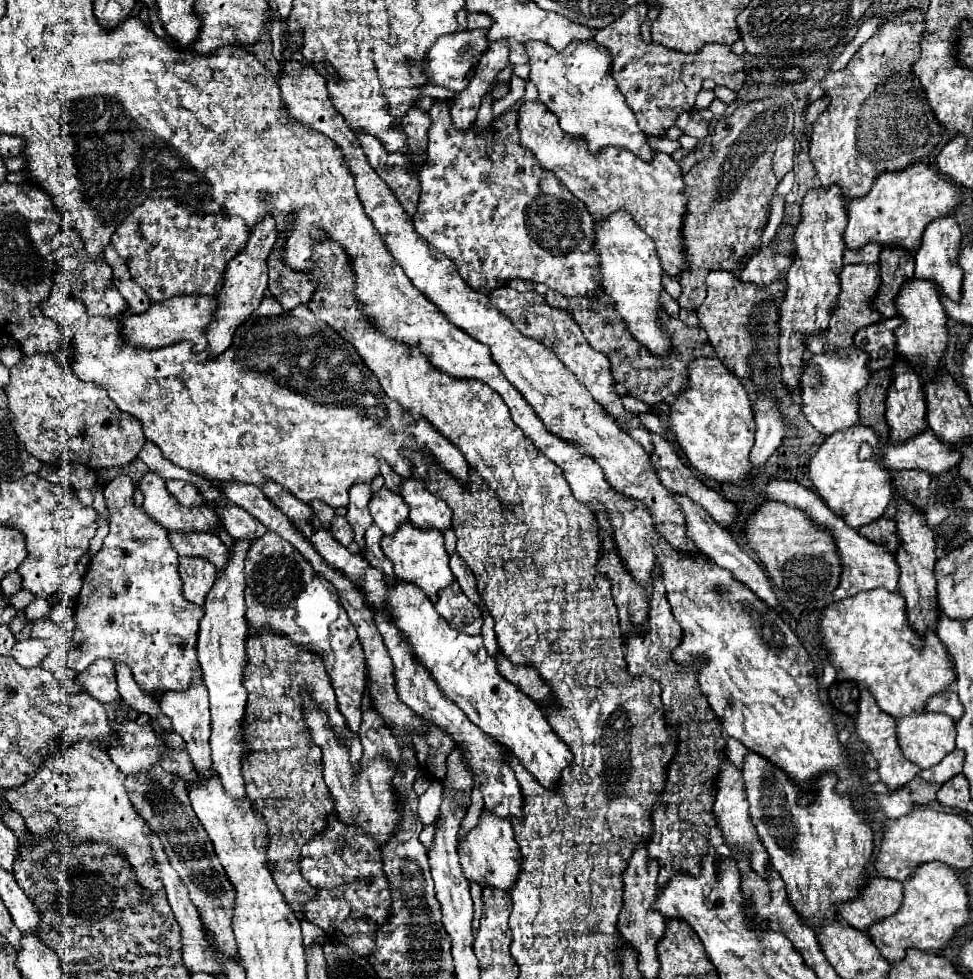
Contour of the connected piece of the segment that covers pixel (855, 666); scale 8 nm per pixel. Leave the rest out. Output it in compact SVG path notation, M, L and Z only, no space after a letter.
M872 589L848 597L840 603L828 605L820 619L820 633L822 633L822 645L826 649L826 657L836 667L838 679L866 683L880 709L890 713L892 717L908 717L922 713L926 701L936 693L944 693L950 687L950 683L954 683L956 679L954 661L948 649L940 643L936 633L928 631L924 637L920 637L912 629L906 615L906 601L900 593Z

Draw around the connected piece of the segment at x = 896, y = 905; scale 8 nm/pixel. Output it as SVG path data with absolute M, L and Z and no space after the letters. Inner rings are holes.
M876 877L870 879L868 887L860 891L856 903L846 903L840 907L840 919L858 931L868 931L876 921L894 915L902 905L902 883L894 879Z

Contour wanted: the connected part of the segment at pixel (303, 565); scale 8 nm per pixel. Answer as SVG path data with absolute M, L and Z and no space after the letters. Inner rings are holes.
M268 531L260 539L250 545L246 557L246 619L252 629L272 627L278 635L286 635L294 639L294 643L304 645L304 635L296 631L296 619L292 619L292 603L296 603L296 595L312 583L312 575L316 571L302 557L300 551L292 547L280 535Z

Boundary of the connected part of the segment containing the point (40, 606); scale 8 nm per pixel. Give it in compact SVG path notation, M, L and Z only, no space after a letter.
M36 598L26 608L25 617L27 620L38 620L47 618L52 610L52 606L44 598Z

